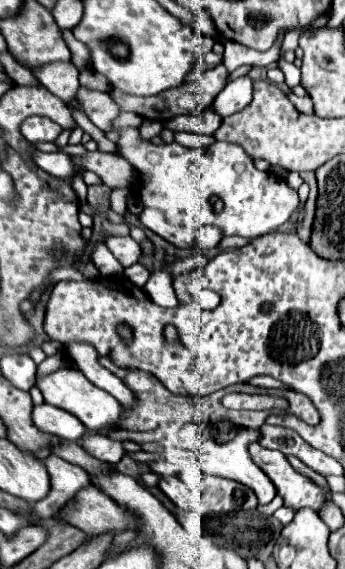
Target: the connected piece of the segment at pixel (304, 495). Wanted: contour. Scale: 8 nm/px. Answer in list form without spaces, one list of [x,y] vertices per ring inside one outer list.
[[[252,444],[250,456],[272,478],[272,482],[278,488],[278,494],[284,498],[284,506],[292,508],[294,512],[302,508],[312,508],[320,512],[326,500],[326,490],[314,484],[310,478],[296,472],[282,452],[260,448],[260,444]]]

